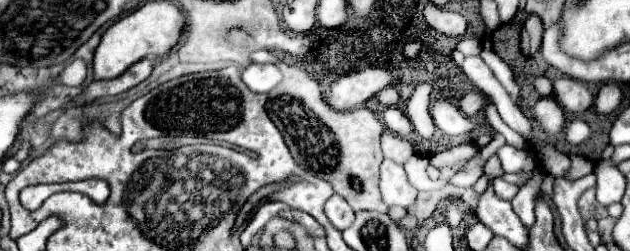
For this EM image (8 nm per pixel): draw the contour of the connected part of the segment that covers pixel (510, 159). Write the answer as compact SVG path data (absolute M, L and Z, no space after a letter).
M504 144L504 148L500 148L498 152L498 158L502 162L502 168L504 172L526 172L534 170L536 162L534 162L534 156L526 150L518 150L514 146L508 146Z

